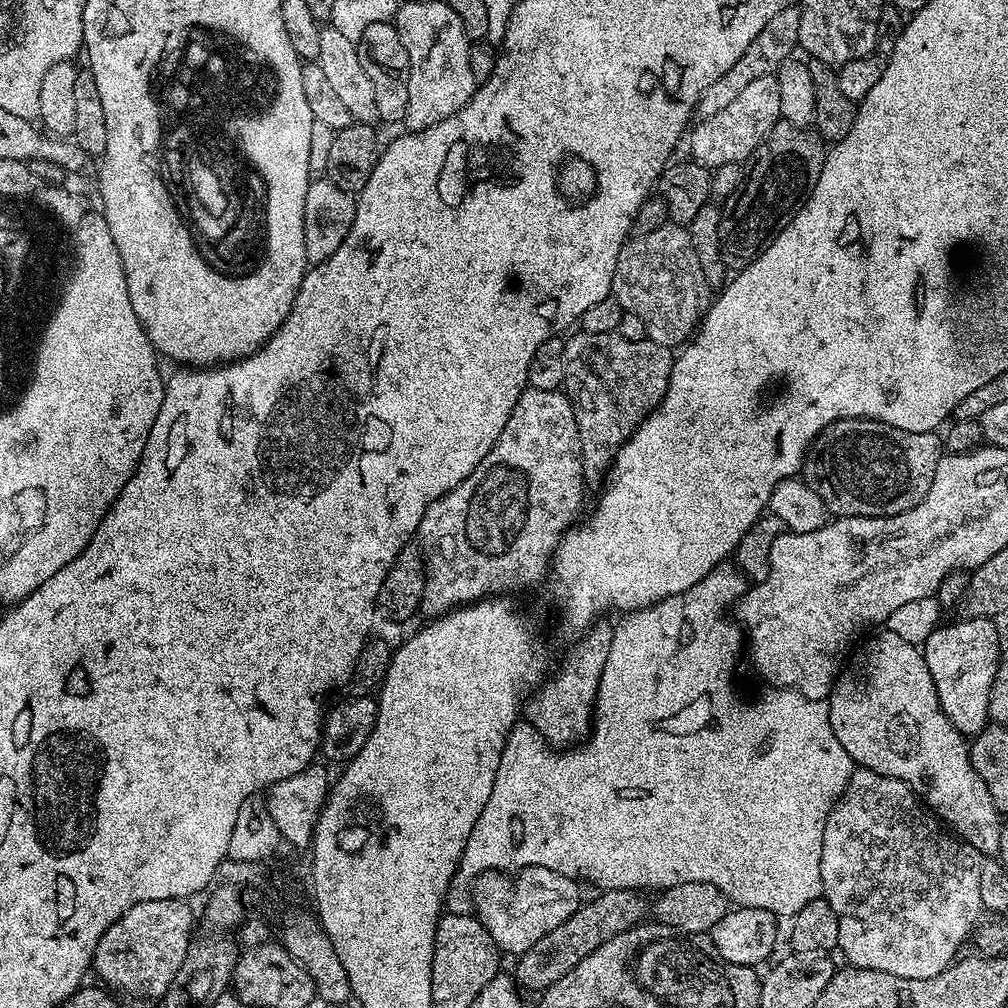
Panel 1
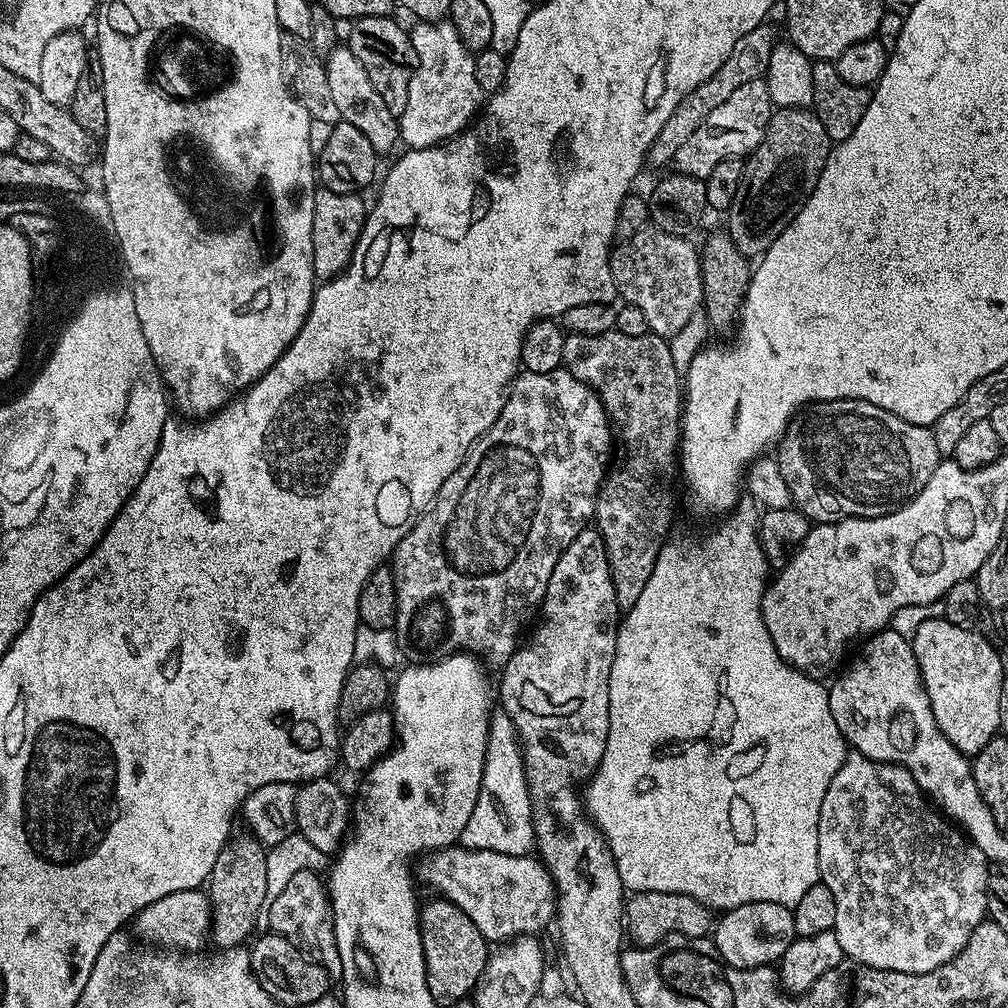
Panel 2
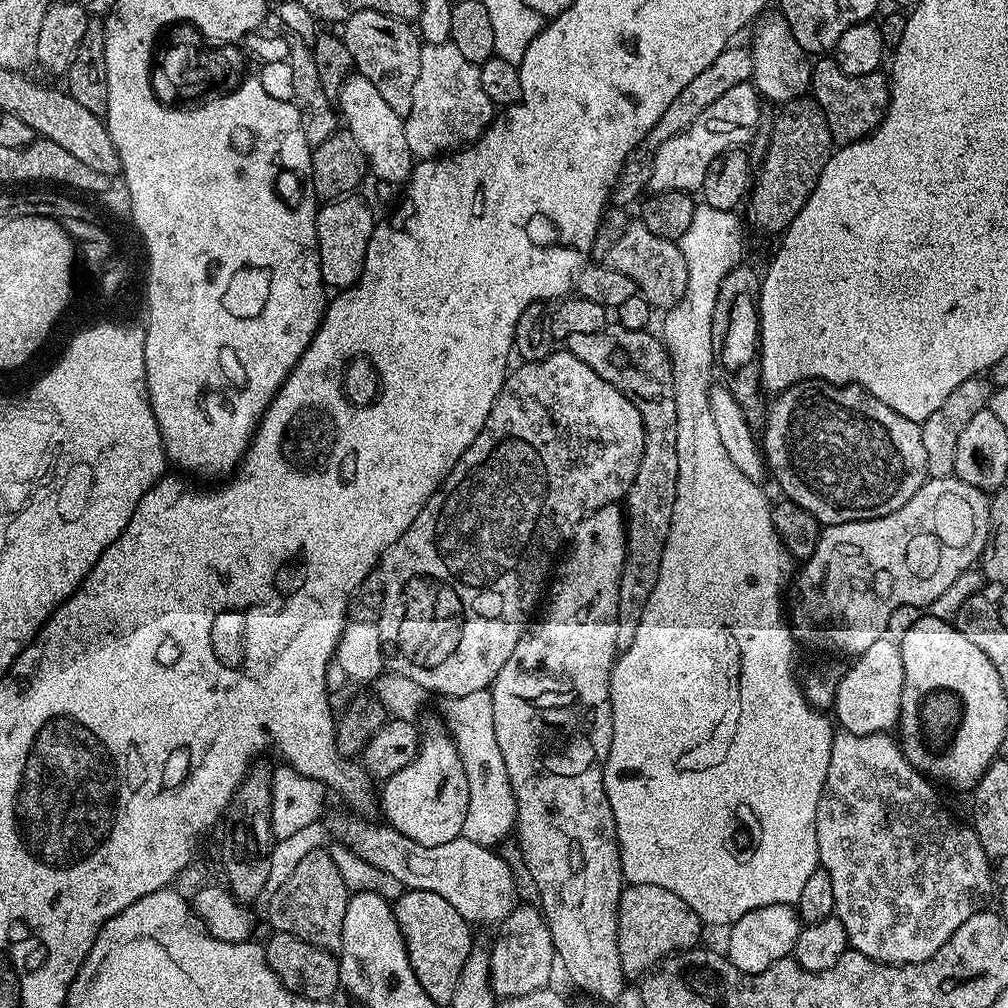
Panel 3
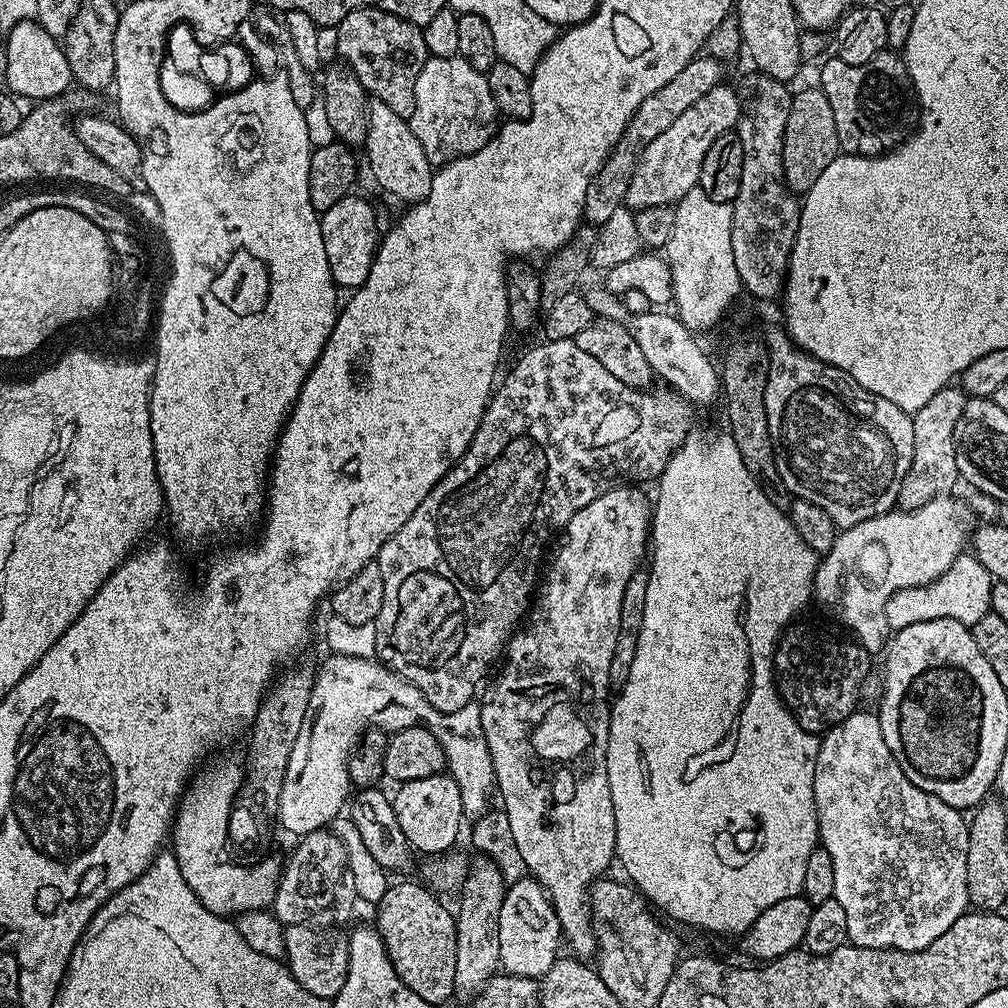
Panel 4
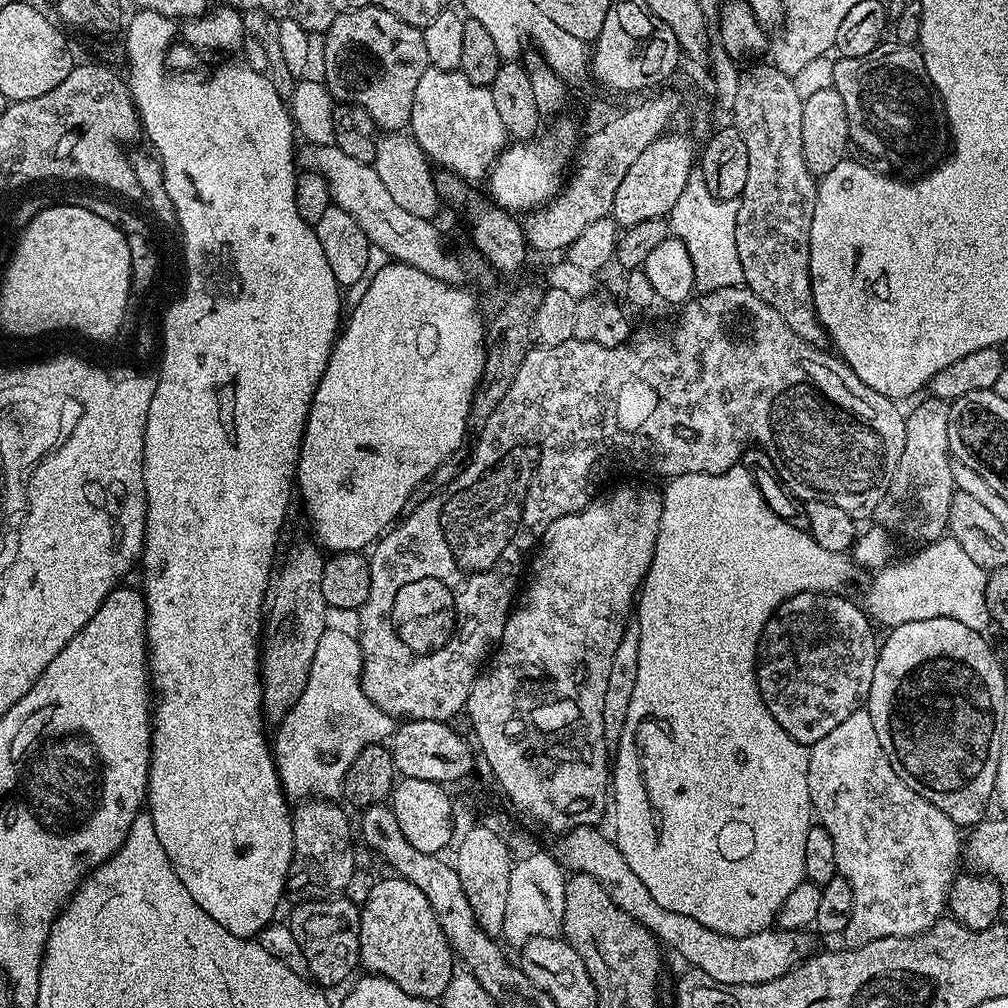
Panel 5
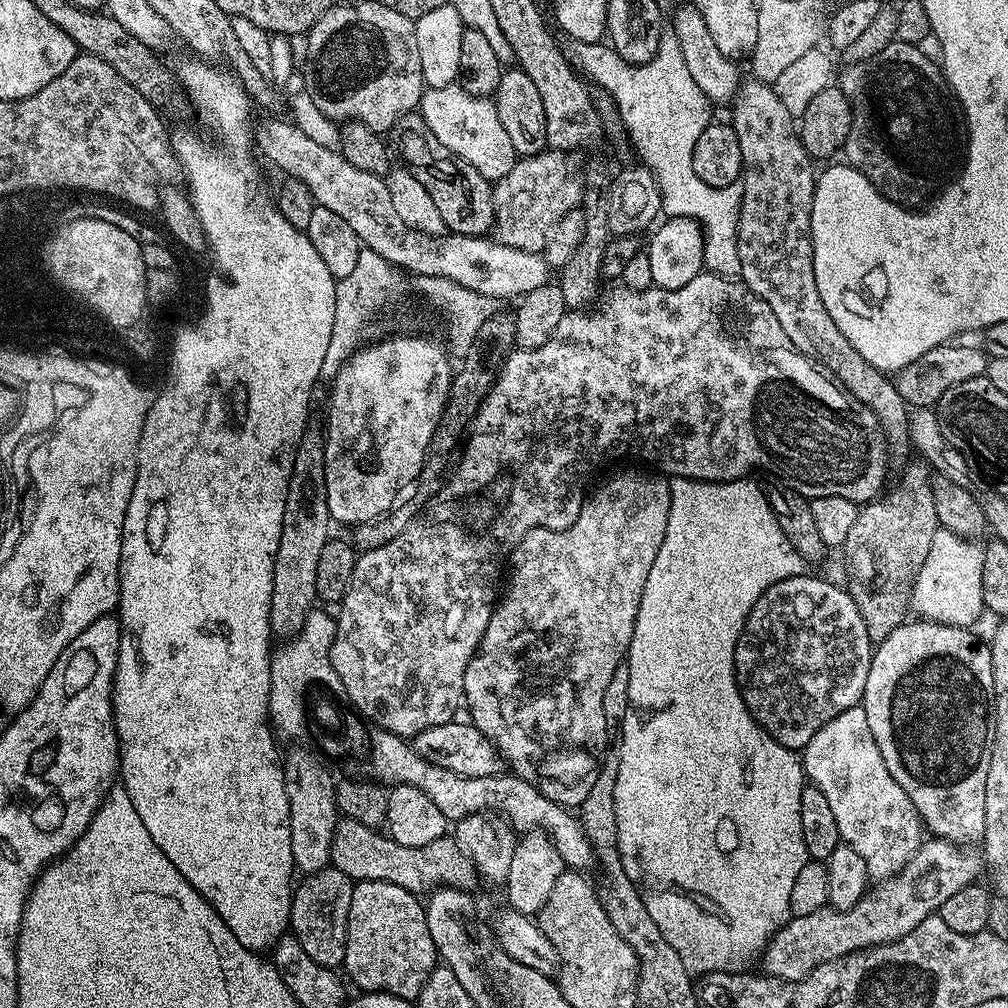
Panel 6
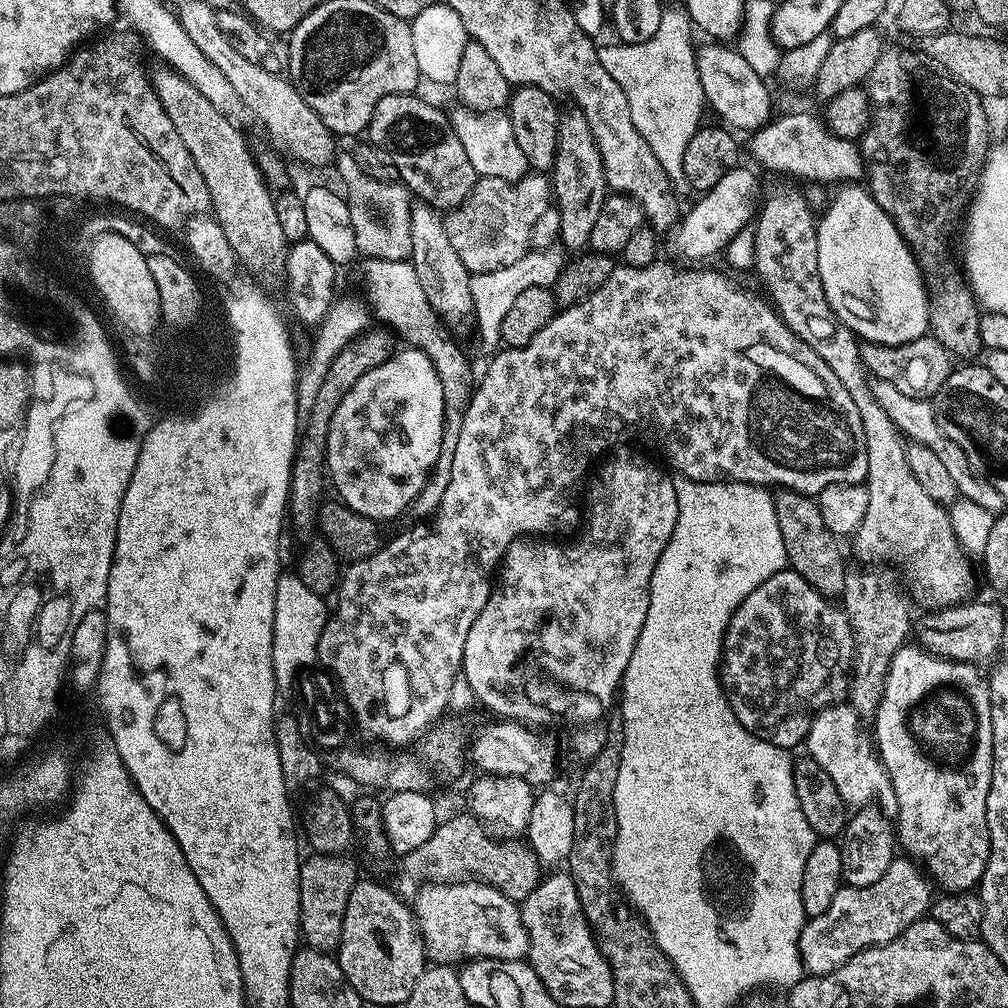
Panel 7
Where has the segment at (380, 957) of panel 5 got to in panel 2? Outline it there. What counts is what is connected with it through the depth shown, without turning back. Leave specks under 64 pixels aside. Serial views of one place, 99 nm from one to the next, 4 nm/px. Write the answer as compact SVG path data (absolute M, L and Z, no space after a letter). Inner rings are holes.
M436 898L420 908L420 951L426 966L428 993L442 1006L453 1006L473 995L478 978L488 961L489 941L457 905Z

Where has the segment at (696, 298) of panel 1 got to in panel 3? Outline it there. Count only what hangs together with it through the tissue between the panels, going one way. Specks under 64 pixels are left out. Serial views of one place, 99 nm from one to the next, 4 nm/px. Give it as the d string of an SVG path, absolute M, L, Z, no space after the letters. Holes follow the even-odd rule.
M632 220L602 257L603 263L640 284L640 294L655 309L667 310L681 300L686 288L686 264L679 245L668 239L659 238L643 221Z

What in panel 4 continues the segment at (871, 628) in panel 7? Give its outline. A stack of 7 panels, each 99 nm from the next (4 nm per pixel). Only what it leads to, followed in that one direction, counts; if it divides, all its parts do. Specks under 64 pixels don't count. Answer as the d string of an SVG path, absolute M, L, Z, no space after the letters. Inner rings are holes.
M949 386L938 390L922 410L912 416L914 422L914 462L902 482L902 490L898 501L901 509L920 508L934 496L951 493L956 480L961 479L956 461L956 443L954 430L958 426L958 418L962 418L962 410L969 397L965 396L963 388Z

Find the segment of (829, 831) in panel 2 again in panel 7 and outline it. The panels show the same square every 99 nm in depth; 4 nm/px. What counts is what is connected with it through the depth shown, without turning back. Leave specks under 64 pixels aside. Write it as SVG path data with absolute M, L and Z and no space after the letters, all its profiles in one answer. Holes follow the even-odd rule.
M841 702L824 708L814 718L808 731L806 752L830 774L838 794L849 809L859 810L865 806L879 805L881 809L892 810L896 807L896 795L892 792L892 779L880 763L880 757L873 741L864 737L860 716L851 703Z

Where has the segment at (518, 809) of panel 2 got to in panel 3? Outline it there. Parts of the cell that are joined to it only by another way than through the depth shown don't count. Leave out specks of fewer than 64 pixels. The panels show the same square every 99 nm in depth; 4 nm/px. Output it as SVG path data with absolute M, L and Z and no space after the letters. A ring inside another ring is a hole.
M487 688L474 690L474 694L445 699L443 704L444 720L448 723L446 731L456 743L462 770L466 770L466 782L470 786L470 806L466 806L466 822L462 822L460 834L472 842L496 846L499 840L513 835L516 799L510 786L510 774L506 774L506 762L502 762L502 750L498 750L498 738L494 738L492 693Z

